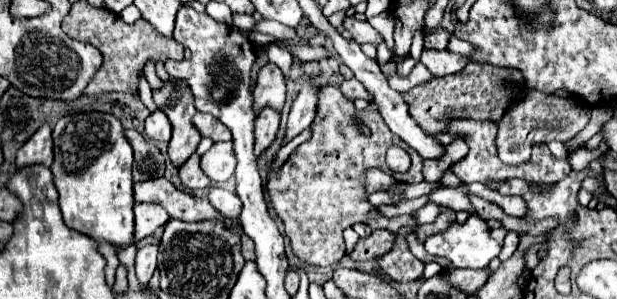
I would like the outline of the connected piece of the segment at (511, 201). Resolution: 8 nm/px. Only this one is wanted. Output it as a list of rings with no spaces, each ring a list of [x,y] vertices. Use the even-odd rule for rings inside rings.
[[[470,183],[470,185],[466,185],[466,189],[460,187],[460,191],[468,191],[468,189],[470,189],[472,193],[480,195],[480,197],[484,197],[484,199],[496,203],[504,213],[508,213],[508,215],[512,215],[512,217],[522,217],[522,215],[526,215],[526,209],[524,209],[526,203],[524,203],[522,197],[500,195],[498,191],[492,191],[492,189],[488,189],[488,187],[484,187],[482,183]]]

